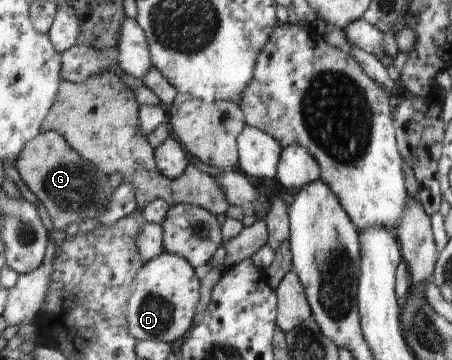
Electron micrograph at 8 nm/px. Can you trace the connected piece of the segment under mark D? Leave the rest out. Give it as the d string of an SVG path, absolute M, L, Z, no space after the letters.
M163 251L148 260L134 276L134 287L126 302L126 328L136 342L176 342L189 332L196 323L196 306L199 302L201 283L195 269L176 254Z

